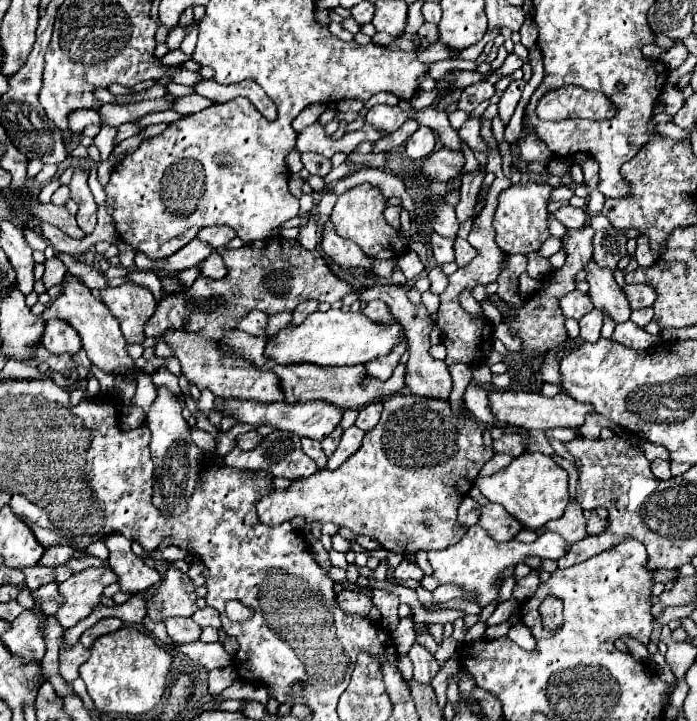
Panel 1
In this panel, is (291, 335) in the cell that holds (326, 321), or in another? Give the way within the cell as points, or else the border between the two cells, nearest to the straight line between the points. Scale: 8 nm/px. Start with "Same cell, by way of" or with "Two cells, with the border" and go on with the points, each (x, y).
Same cell, by way of (316, 333)

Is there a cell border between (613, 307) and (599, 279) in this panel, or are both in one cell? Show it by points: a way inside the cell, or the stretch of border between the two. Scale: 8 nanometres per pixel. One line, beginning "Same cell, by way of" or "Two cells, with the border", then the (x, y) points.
Same cell, by way of (605, 293)

